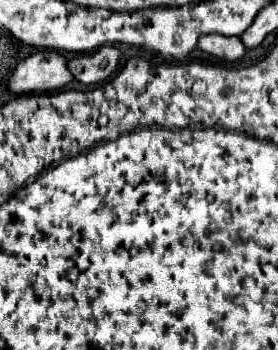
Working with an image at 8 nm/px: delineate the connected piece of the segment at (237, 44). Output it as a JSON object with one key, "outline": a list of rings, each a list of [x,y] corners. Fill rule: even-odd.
{"outline":[[[205,34],[199,38],[197,44],[201,50],[205,50],[211,56],[217,56],[221,60],[241,60],[247,52],[243,40],[239,36],[219,36],[219,34]]]}

